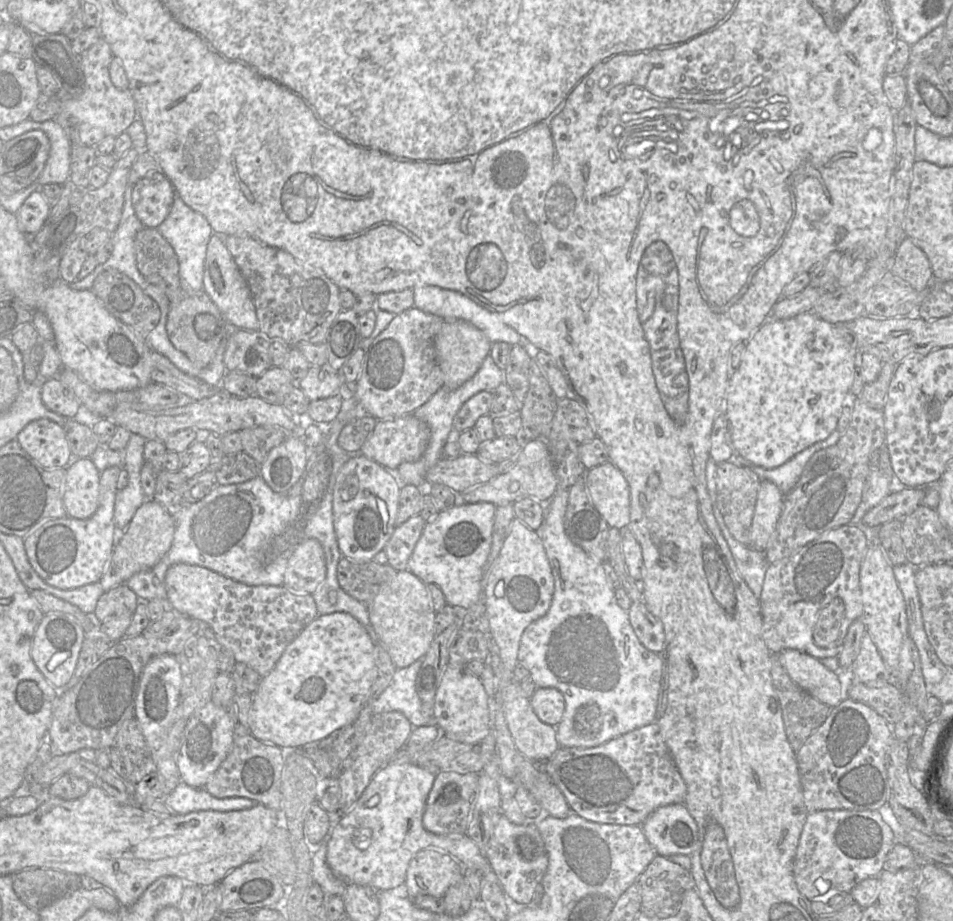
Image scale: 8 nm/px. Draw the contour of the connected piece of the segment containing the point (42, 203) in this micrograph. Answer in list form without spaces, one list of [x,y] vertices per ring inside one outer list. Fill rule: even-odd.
[[[33,192],[23,203],[16,216],[25,233],[36,234],[49,219],[51,203],[42,192]]]

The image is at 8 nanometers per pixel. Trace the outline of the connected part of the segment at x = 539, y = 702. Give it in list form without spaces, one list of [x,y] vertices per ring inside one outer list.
[[[551,687],[536,688],[529,699],[536,716],[543,723],[556,727],[565,709],[562,693]]]

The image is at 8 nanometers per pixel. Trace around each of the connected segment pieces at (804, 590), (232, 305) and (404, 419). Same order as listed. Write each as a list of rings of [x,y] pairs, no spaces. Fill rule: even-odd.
[[[847,524],[823,533],[817,539],[800,548],[792,556],[769,565],[759,598],[762,614],[763,640],[773,654],[786,649],[797,650],[816,659],[838,657],[843,649],[844,639],[849,626],[856,619],[862,618],[863,604],[860,590],[860,567],[868,548],[865,533],[853,524]],[[834,598],[841,598],[845,611],[837,640],[828,647],[819,647],[813,640],[813,629],[819,612]]]
[[[213,233],[210,237],[204,266],[203,289],[235,328],[257,331],[259,321],[252,293],[234,258],[224,243],[224,237]]]
[[[412,413],[395,419],[377,421],[373,432],[362,445],[360,453],[386,469],[396,469],[404,462],[419,460],[427,448],[429,439],[428,426]]]

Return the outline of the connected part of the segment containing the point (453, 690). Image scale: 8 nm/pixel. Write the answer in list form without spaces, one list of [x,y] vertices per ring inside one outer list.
[[[448,663],[436,692],[434,717],[444,735],[461,743],[476,743],[490,732],[489,696],[480,677],[473,675],[466,664]]]

